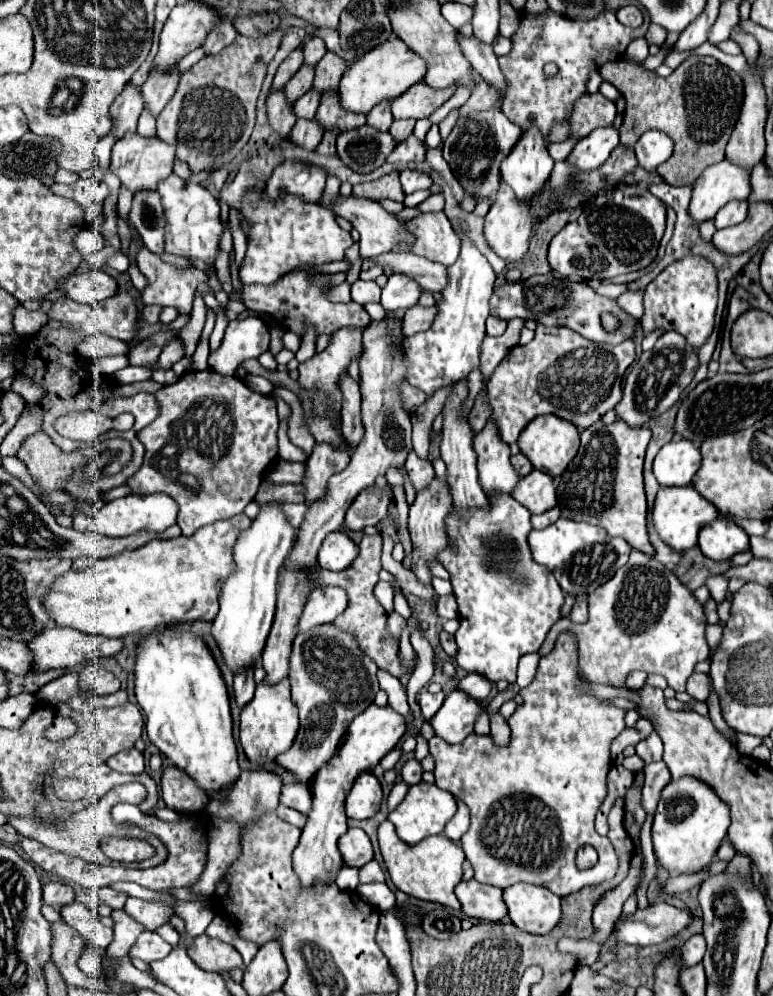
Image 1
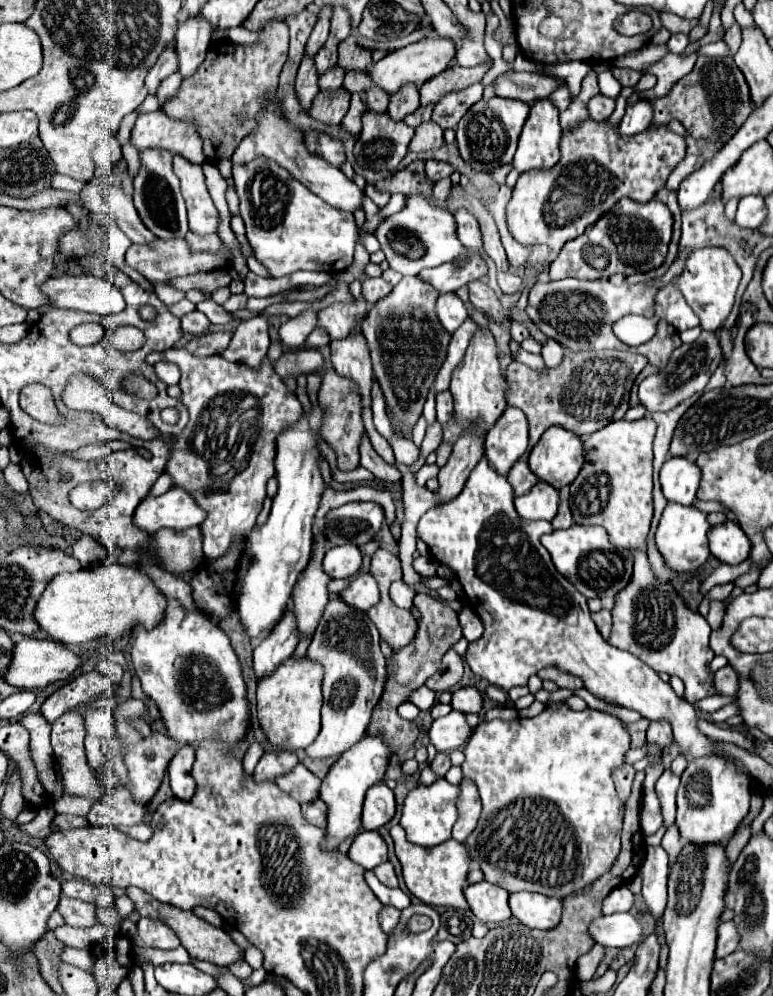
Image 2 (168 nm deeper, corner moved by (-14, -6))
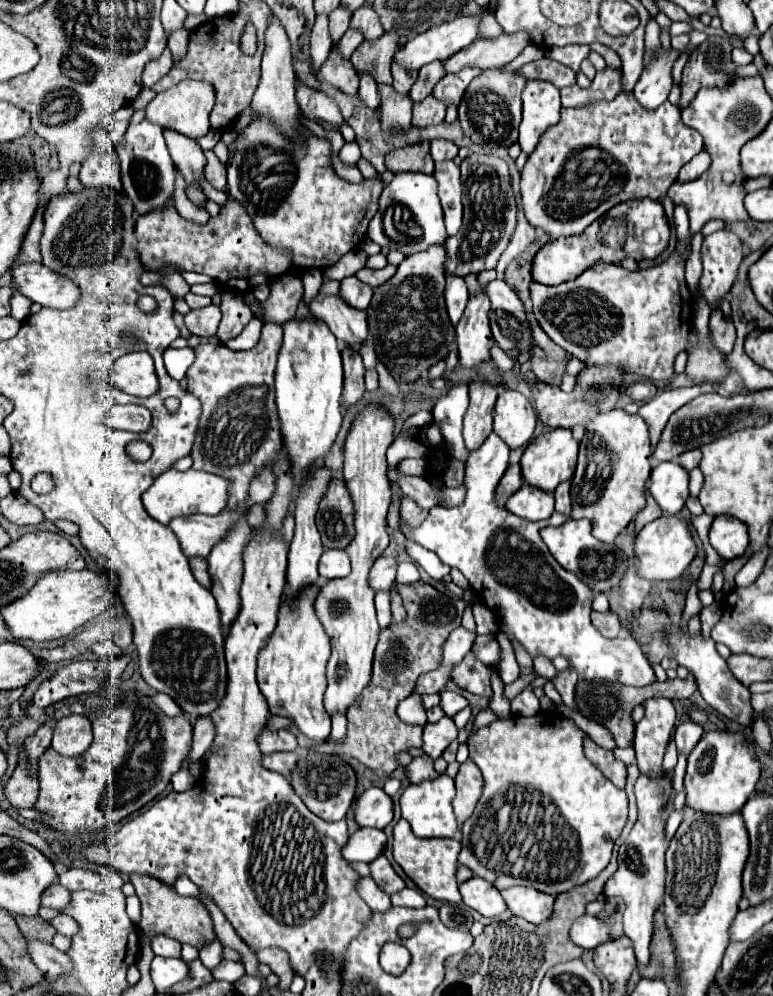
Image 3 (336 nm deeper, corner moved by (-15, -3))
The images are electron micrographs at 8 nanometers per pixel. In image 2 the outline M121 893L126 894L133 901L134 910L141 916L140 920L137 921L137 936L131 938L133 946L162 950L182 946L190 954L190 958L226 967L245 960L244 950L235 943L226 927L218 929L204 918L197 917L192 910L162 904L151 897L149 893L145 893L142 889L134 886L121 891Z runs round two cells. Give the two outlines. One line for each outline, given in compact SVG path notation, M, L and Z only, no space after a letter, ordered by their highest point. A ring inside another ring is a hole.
M131 886L121 893L126 894L133 901L134 910L141 917L162 920L174 930L181 946L190 954L190 958L208 961L214 965L229 967L232 964L245 960L244 950L235 943L233 937L227 932L226 927L216 928L211 923L208 923L204 918L197 917L192 910L175 908L173 905L162 904L160 901L151 897L149 893L145 893L140 888Z
M141 917L137 921L137 936L131 938L135 947L174 949L181 946L174 930L162 920Z

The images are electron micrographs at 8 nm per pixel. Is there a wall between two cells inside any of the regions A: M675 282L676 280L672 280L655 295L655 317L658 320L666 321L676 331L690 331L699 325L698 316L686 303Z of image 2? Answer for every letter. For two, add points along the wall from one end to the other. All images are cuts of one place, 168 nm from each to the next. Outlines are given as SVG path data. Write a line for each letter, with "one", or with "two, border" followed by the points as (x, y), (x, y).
A: one

